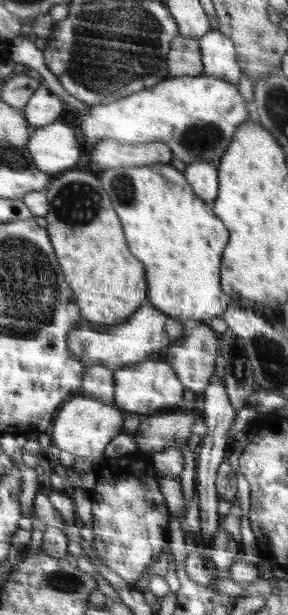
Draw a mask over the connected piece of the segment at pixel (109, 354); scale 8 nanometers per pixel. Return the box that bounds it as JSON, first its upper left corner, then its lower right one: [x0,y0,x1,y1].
[67,302,187,371]

